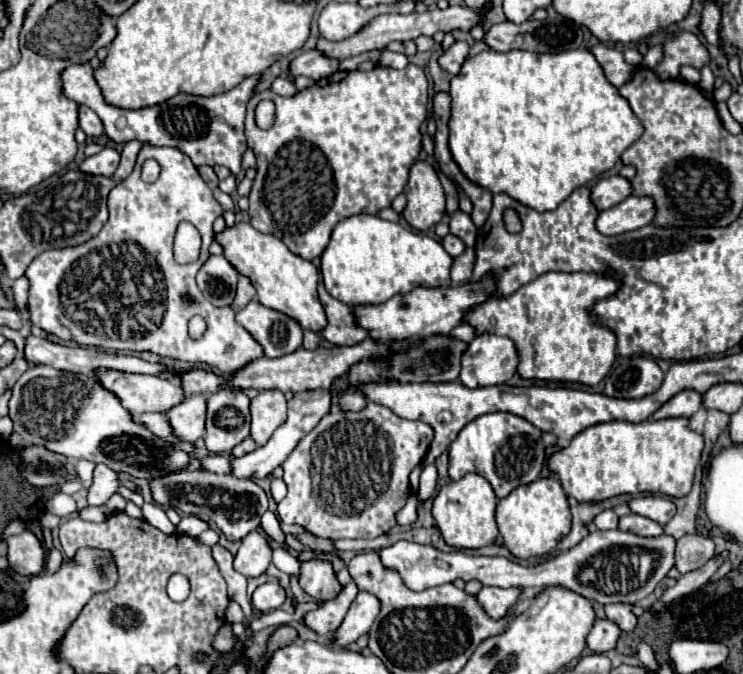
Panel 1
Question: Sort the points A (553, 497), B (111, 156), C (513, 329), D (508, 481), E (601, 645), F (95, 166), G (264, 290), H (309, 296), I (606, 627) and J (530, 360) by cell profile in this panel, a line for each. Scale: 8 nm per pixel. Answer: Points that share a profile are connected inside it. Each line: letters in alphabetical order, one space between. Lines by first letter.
A
B F
C J
D
E I
G H

